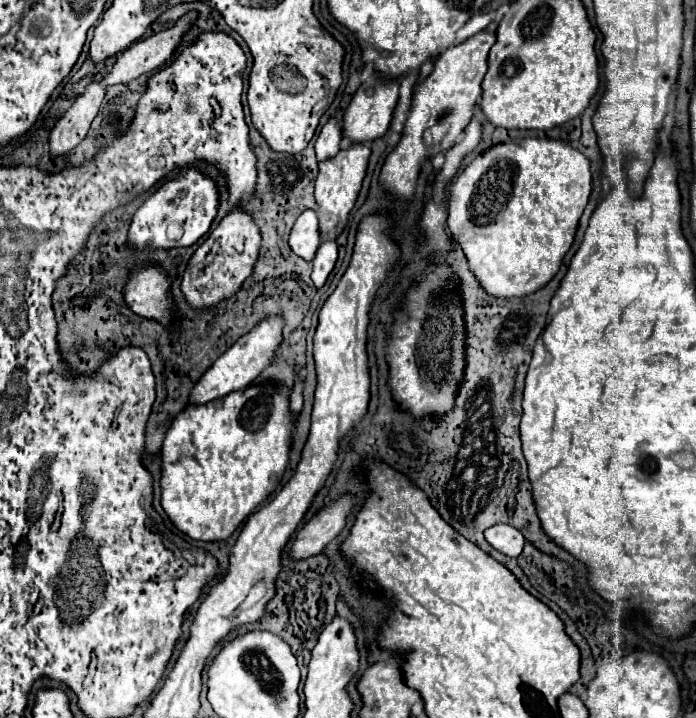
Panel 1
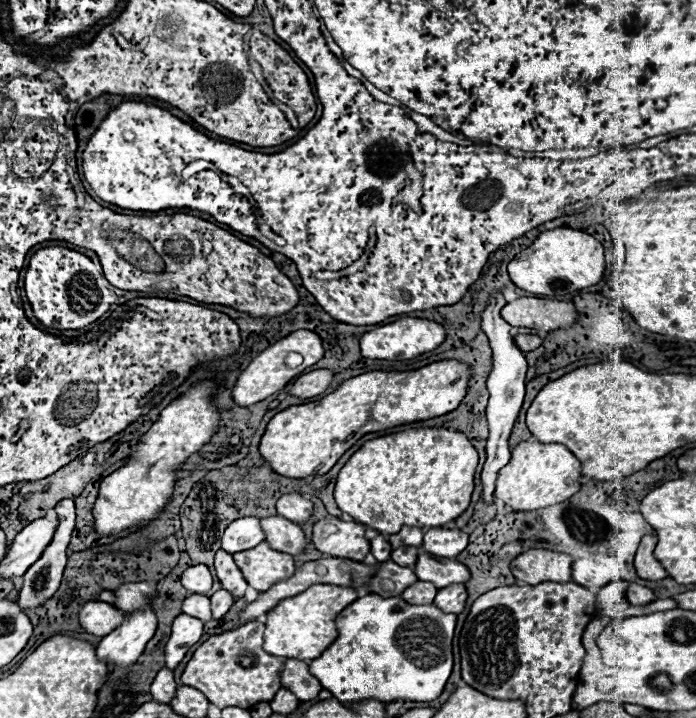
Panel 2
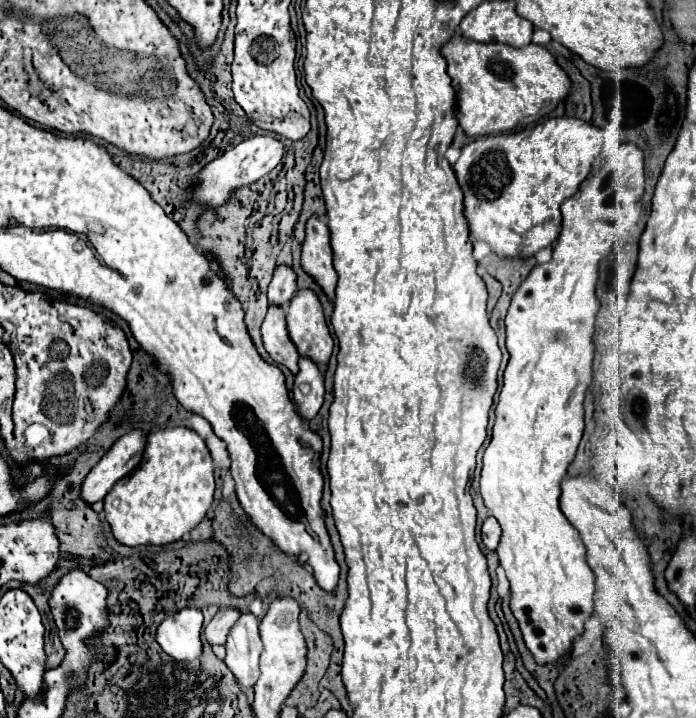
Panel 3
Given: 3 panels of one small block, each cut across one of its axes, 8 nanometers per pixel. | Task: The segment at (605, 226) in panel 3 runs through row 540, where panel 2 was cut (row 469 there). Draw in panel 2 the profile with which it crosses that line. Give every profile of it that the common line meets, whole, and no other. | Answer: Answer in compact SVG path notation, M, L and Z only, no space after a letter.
M520 442L512 450L510 462L498 472L496 478L496 498L510 506L514 512L540 510L546 506L560 504L580 490L582 466L572 456L572 452L562 444L540 444L540 442Z

